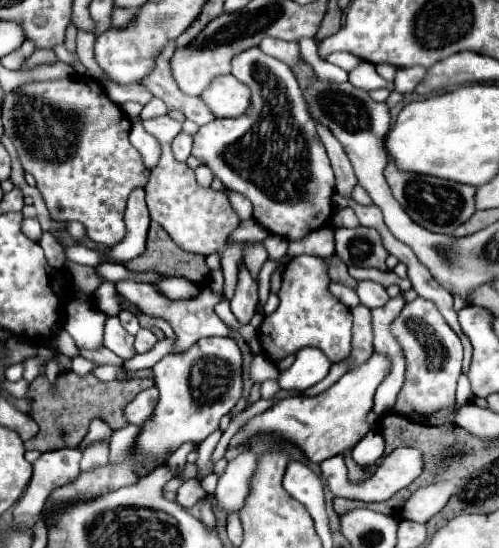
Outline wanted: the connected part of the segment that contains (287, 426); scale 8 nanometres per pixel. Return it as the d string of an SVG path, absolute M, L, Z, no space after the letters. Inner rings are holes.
M373 353L365 363L357 365L355 369L347 371L333 387L327 391L315 395L315 397L289 397L267 409L265 413L253 417L233 439L233 445L241 445L245 439L259 435L259 433L275 433L285 439L291 439L297 447L303 449L303 453L313 461L321 463L329 457L343 455L347 449L353 449L357 445L357 435L361 439L371 431L371 425L367 423L367 415L373 409L373 395L381 381L391 371L391 359L383 353Z

